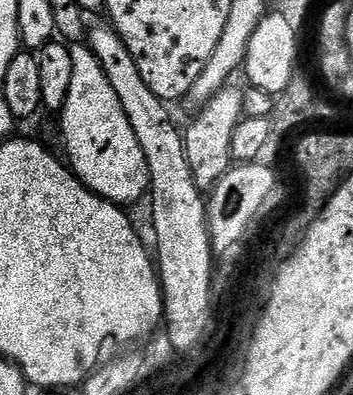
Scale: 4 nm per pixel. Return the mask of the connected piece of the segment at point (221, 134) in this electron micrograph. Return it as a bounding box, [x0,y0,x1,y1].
[184,82,244,192]

